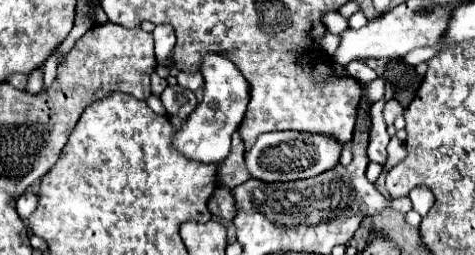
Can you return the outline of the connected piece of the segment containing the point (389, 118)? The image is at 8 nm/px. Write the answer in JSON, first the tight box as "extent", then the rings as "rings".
{"extent":[385,99,403,125],"rings":[[[391,99],[391,101],[387,101],[385,103],[385,123],[387,125],[393,125],[393,121],[395,121],[395,117],[397,115],[403,115],[403,107],[399,105],[399,101],[395,101],[395,99]]]}

